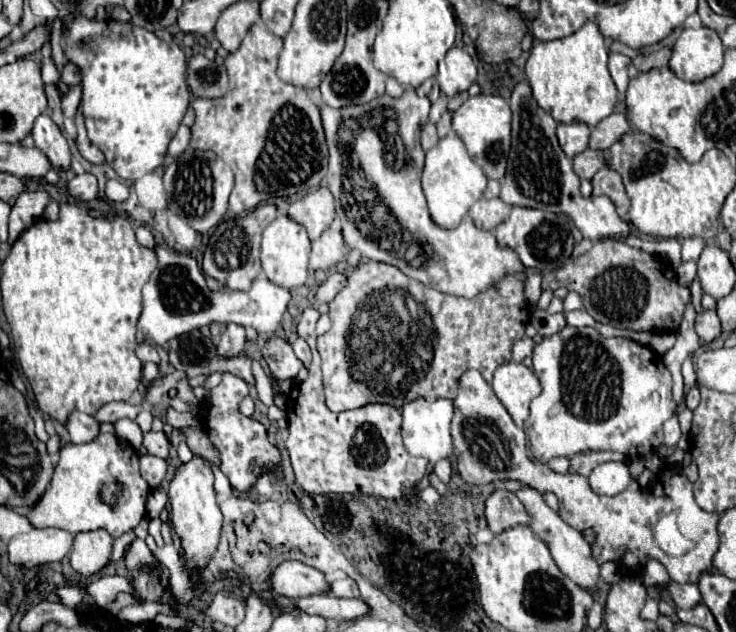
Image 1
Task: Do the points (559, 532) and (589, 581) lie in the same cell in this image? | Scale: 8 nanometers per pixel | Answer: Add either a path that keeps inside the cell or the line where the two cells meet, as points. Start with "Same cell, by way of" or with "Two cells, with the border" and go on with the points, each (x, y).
Same cell, by way of (566, 554)

